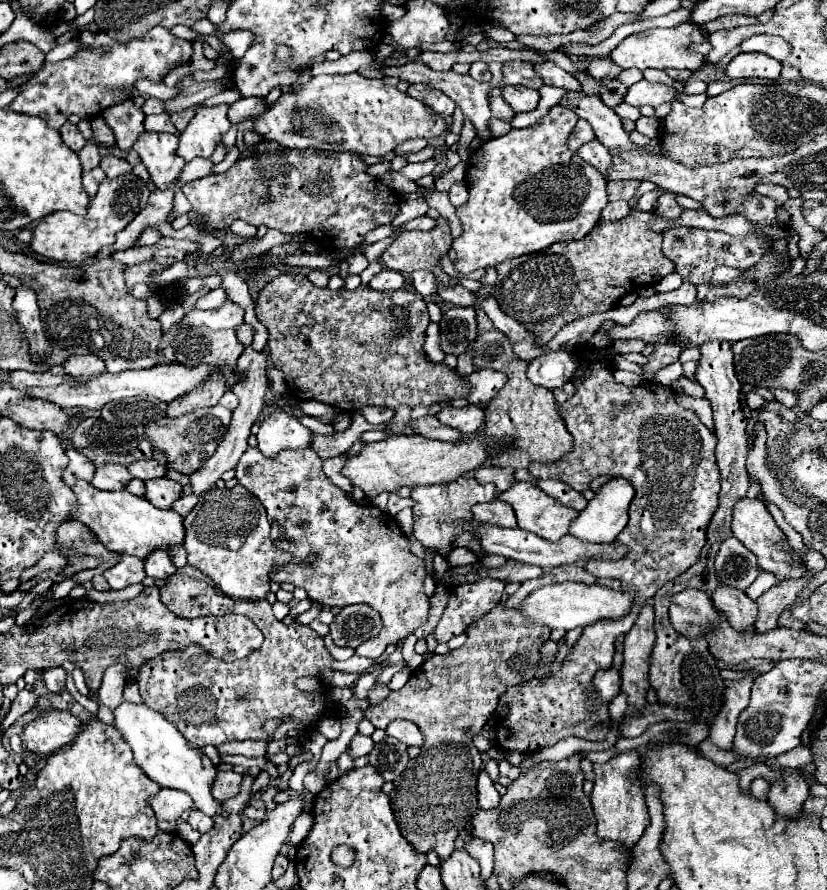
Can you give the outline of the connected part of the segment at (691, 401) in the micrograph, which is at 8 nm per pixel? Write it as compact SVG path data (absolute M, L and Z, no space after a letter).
M677 394L677 398L681 400L679 404L685 404L687 408L691 408L693 412L697 412L697 418L705 424L705 426L711 426L713 428L713 416L711 416L711 404L709 400L695 400L695 398L689 398L685 394Z

